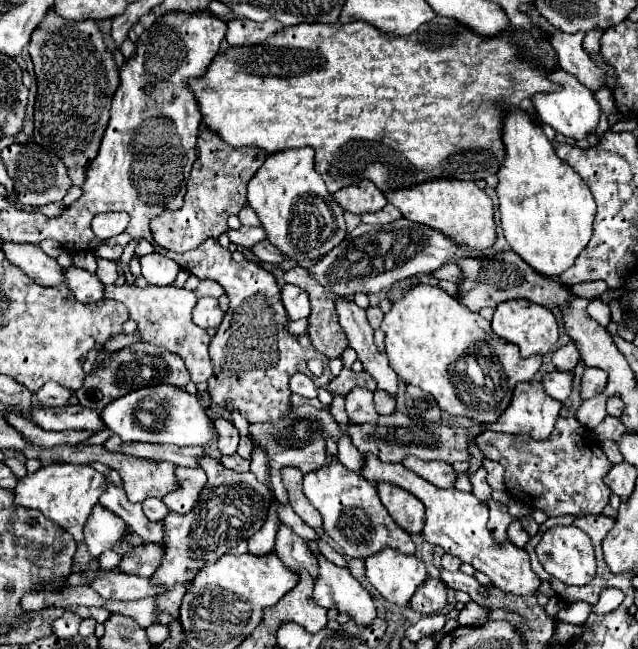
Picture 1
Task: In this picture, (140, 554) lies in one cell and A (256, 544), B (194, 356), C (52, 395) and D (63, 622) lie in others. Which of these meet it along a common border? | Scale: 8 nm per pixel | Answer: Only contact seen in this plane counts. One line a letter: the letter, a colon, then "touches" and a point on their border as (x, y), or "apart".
A: apart
B: apart
C: apart
D: apart

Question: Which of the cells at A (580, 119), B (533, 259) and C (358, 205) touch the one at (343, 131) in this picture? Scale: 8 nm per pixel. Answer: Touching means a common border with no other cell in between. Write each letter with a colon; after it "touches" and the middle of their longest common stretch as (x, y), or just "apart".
A: touches (545, 91)
B: touches (502, 140)
C: touches (358, 182)

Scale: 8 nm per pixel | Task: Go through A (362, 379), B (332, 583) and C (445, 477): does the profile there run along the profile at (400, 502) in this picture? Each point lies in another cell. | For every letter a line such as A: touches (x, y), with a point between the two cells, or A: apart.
A: apart
B: apart
C: apart

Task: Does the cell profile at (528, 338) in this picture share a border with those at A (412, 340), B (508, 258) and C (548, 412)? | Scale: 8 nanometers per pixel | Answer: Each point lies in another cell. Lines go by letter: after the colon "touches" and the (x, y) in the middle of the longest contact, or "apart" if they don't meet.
A: touches (512, 343)
B: touches (524, 299)
C: apart

